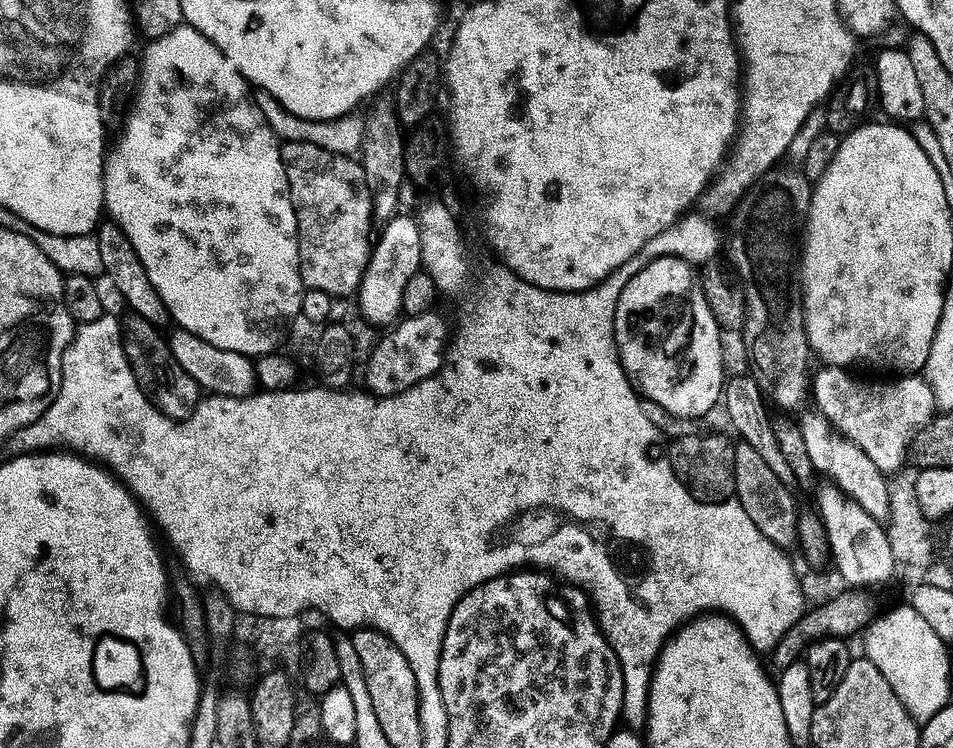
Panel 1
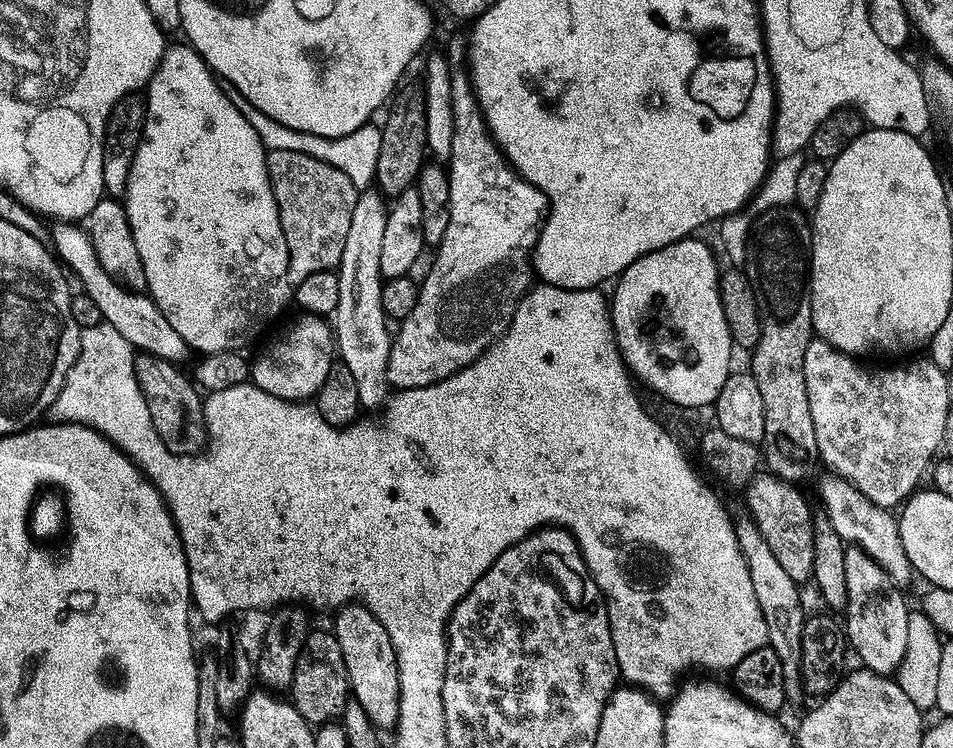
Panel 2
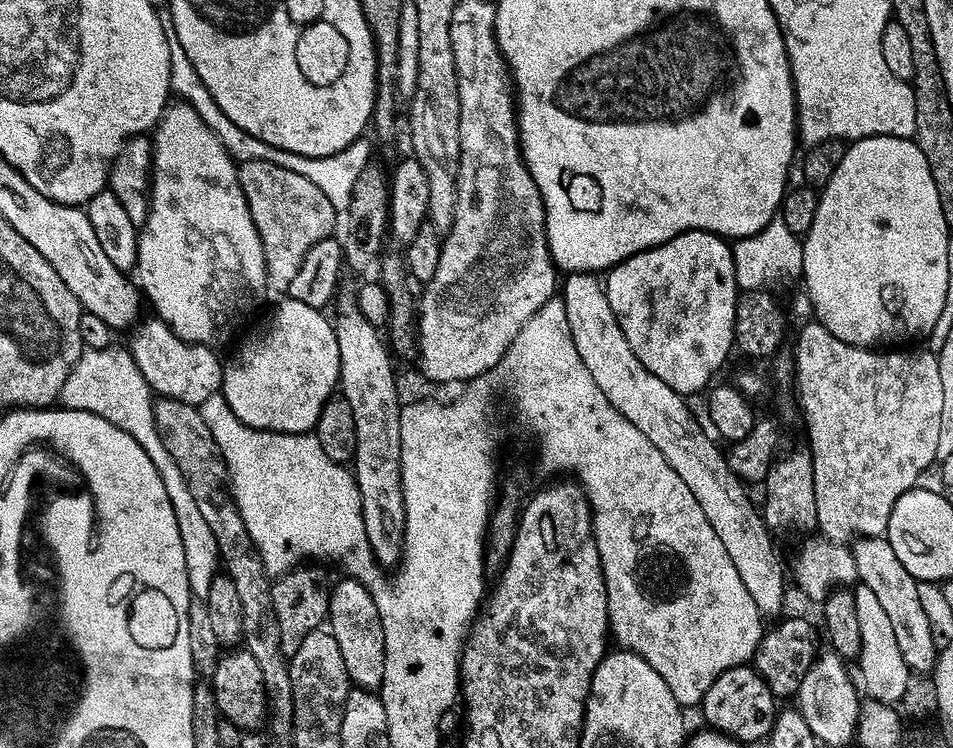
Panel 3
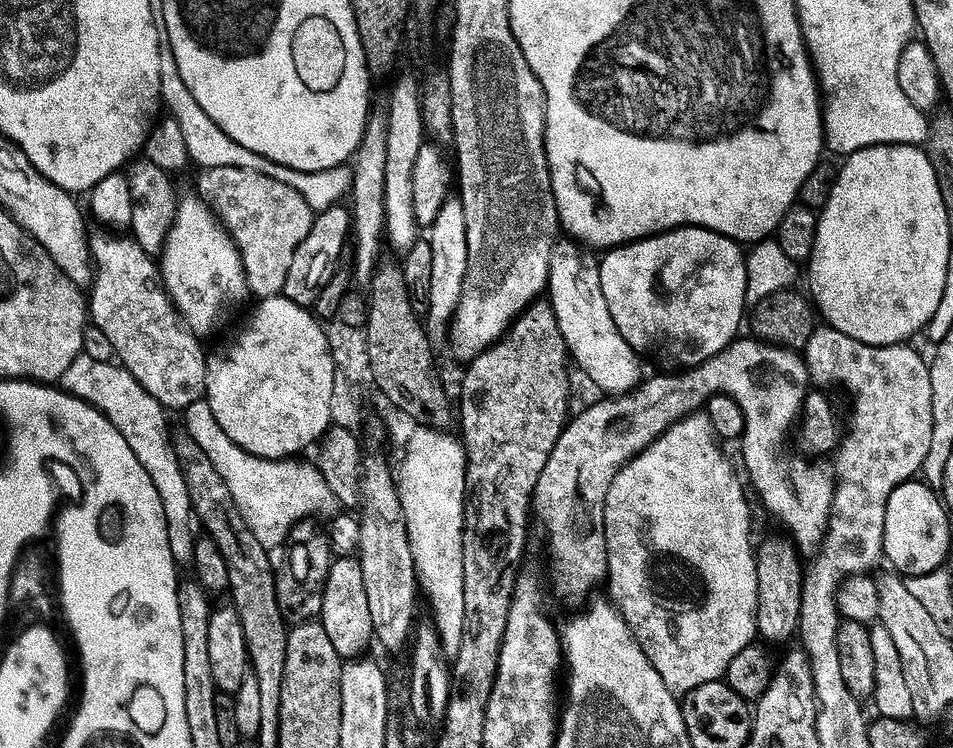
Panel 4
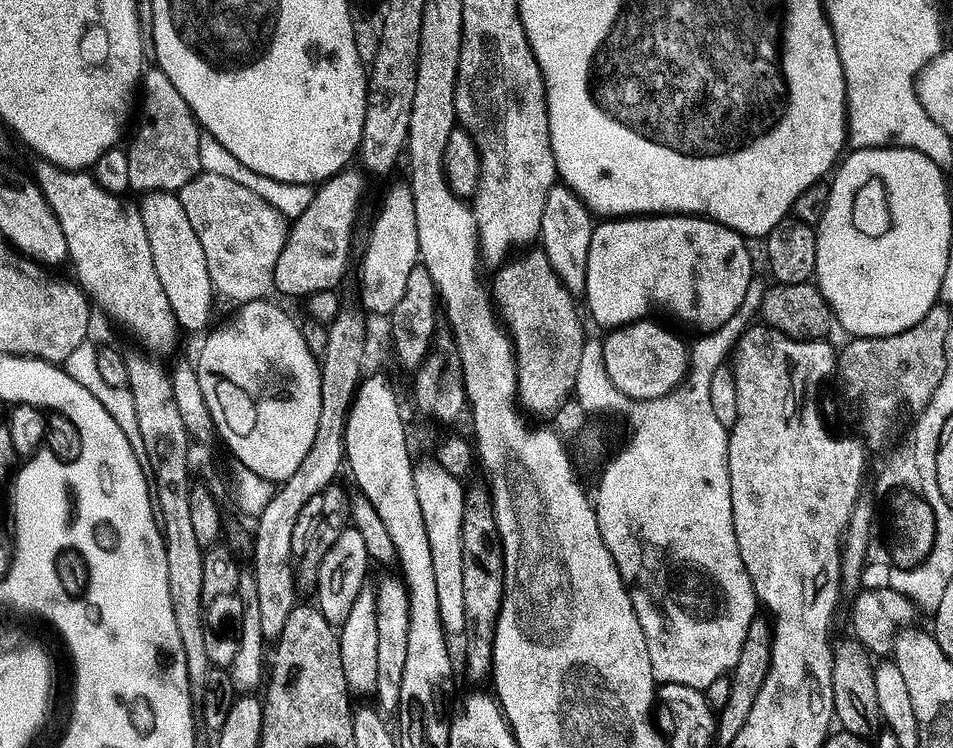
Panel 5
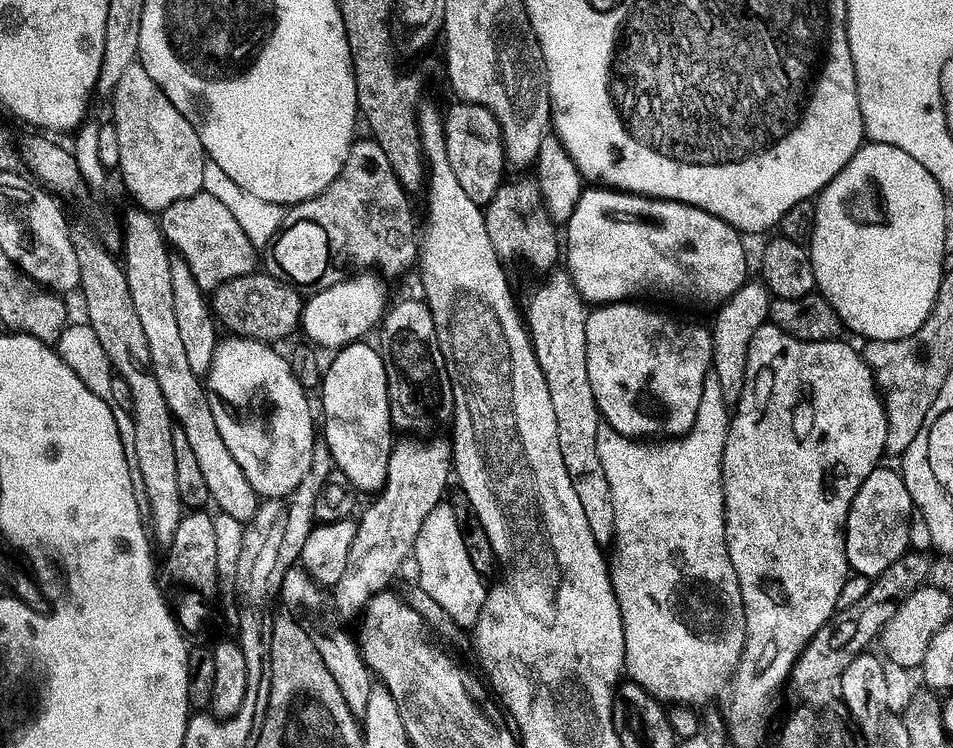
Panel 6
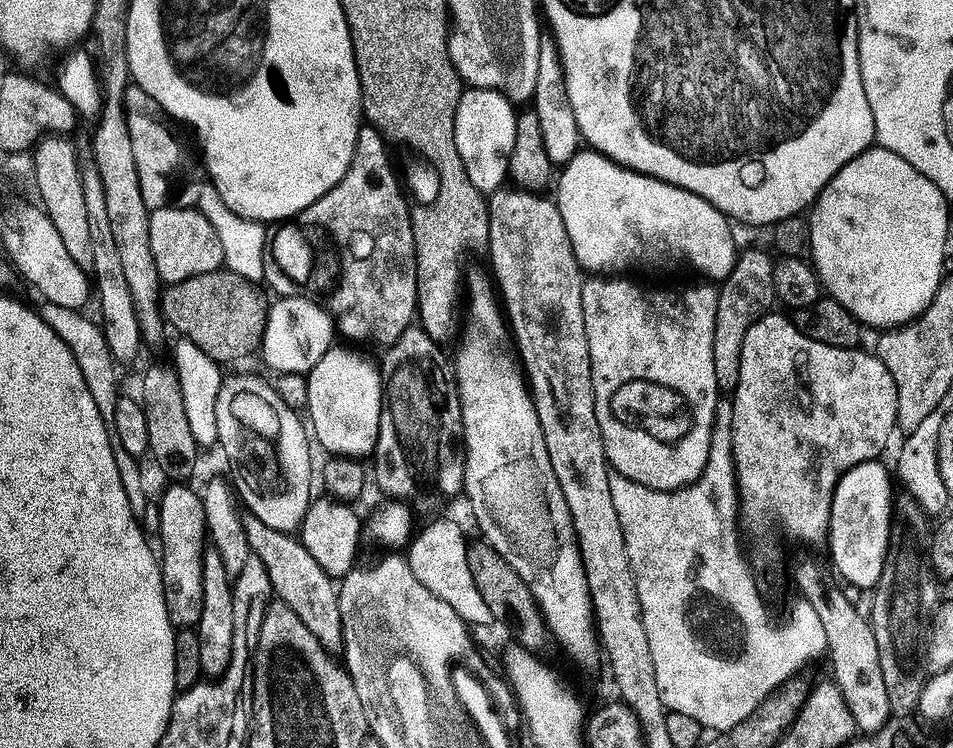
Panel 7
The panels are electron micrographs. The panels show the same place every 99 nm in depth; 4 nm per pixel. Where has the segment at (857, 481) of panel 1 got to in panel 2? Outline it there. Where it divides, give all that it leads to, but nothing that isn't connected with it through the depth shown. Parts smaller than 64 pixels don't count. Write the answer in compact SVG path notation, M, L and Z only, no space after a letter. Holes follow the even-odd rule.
M835 474L825 477L820 484L820 496L824 499L822 508L827 512L830 522L834 522L834 530L838 530L845 545L855 546L880 566L897 589L906 589L907 584L914 580L914 573L910 558L906 558L906 550L902 546L899 519L889 509L879 508L874 502L870 502L848 481L841 480Z

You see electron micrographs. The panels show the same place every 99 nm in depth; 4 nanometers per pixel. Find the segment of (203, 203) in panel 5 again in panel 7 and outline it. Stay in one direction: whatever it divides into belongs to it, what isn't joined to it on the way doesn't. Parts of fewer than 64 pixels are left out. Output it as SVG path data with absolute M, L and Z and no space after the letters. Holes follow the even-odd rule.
M195 207L155 209L149 224L151 253L165 285L184 283L196 275L210 274L222 268L224 251L220 240L203 212Z

